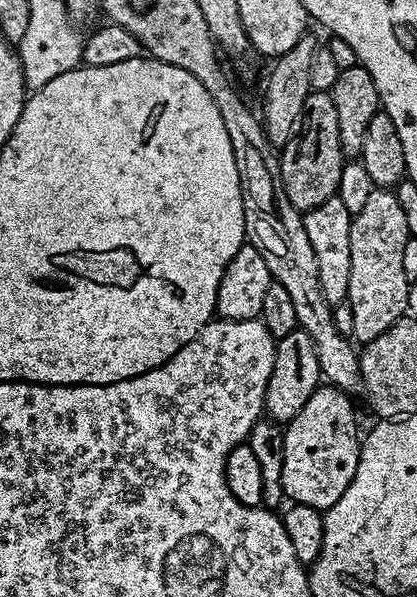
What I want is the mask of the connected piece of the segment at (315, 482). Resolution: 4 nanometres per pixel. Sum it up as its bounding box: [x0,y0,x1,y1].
[283,384,361,512]

